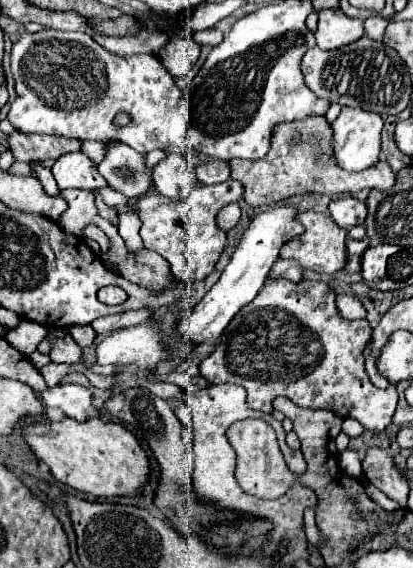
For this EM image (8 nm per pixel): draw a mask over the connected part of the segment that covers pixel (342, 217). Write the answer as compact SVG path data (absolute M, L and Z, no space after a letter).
M354 197L332 201L328 209L330 209L334 223L342 229L352 229L356 225L362 225L366 219L366 205Z

